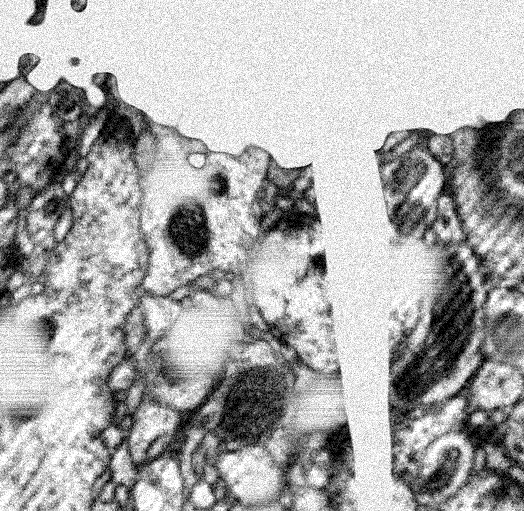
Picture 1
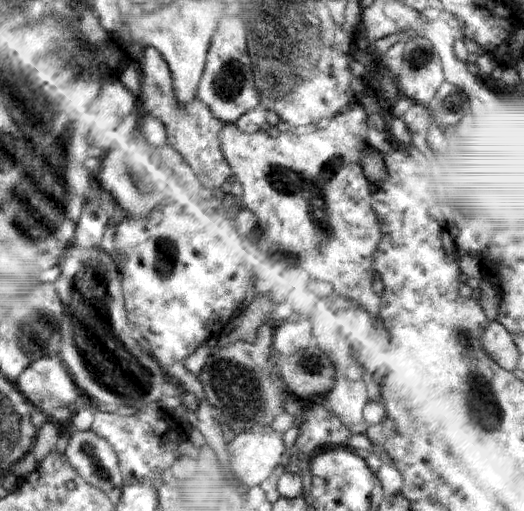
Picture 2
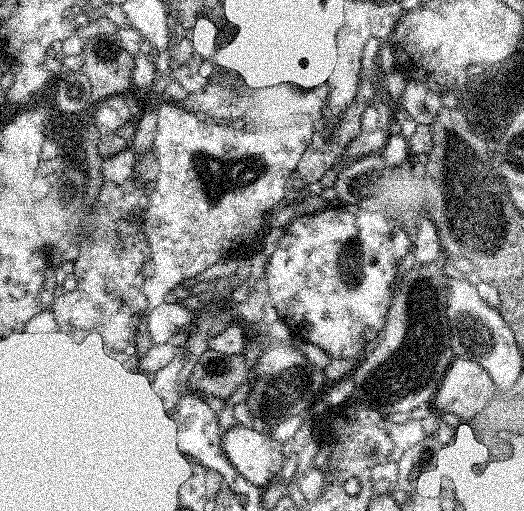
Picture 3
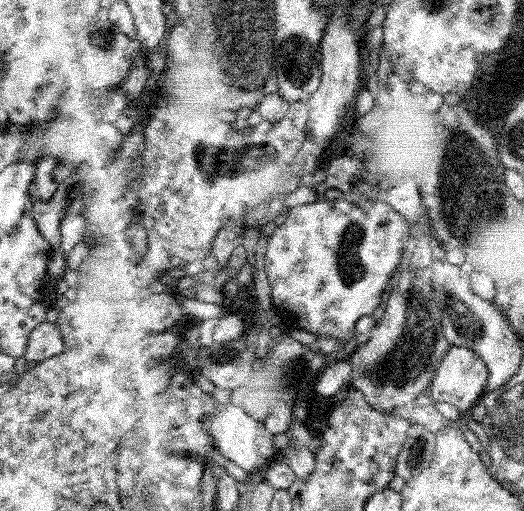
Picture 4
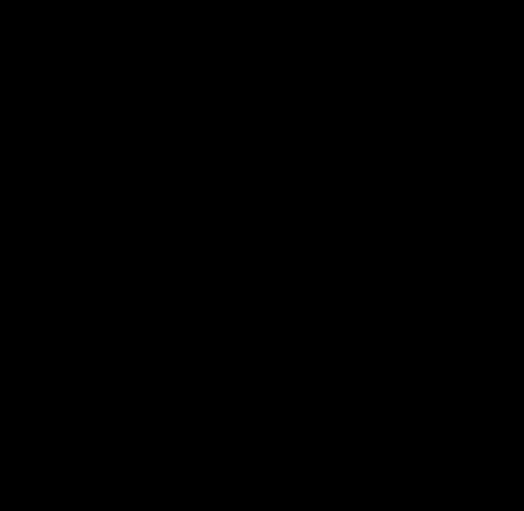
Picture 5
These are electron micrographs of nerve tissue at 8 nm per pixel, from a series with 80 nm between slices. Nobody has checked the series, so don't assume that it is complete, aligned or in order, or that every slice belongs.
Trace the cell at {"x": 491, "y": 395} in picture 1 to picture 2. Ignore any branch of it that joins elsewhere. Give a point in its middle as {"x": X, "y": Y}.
{"x": 44, "y": 382}

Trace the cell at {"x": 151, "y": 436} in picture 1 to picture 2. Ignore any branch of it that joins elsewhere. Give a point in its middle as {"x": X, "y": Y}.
{"x": 346, "y": 401}

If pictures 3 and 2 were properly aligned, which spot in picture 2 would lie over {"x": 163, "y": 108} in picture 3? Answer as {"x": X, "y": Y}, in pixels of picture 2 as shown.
{"x": 366, "y": 114}

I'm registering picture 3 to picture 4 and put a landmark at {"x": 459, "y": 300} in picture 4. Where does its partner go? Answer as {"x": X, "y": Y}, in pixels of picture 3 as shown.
{"x": 461, "y": 309}

